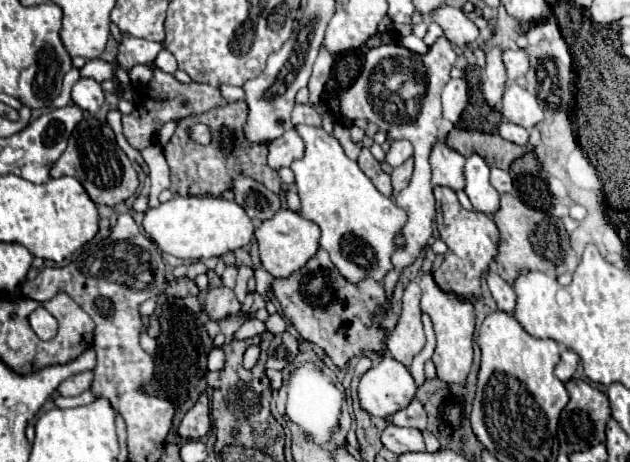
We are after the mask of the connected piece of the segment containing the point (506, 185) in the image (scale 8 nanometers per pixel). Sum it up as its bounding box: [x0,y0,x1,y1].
[490,168,514,194]

